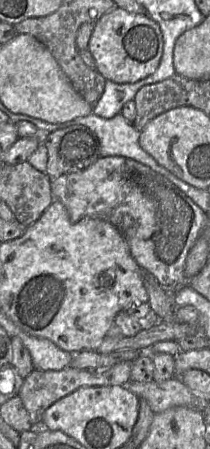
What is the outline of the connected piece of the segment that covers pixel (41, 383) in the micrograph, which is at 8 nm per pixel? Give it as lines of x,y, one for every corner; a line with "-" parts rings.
131,361
120,362
101,371
77,369
71,366
59,371
42,371
34,369
26,378
24,378
18,396
21,398
23,405
28,412
31,423
36,424
42,422
43,414
48,407
80,387
112,385
127,386
130,381
131,369

